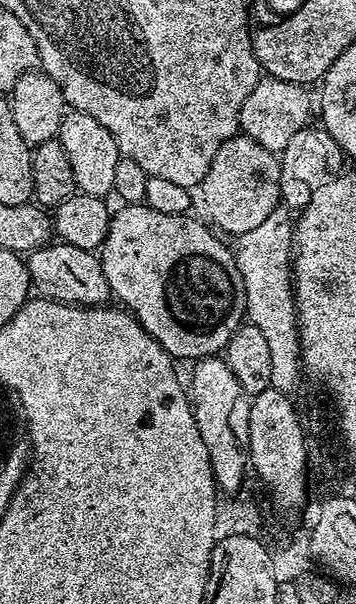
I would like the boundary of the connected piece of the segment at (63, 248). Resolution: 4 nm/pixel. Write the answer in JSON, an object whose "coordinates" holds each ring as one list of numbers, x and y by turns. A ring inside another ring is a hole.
{"coordinates":[[49,242,43,248,27,253,28,278,33,289,36,288,45,300,56,300,59,304,77,306,100,306,109,299,106,274,102,274,100,257,96,252,78,250,63,242]]}

